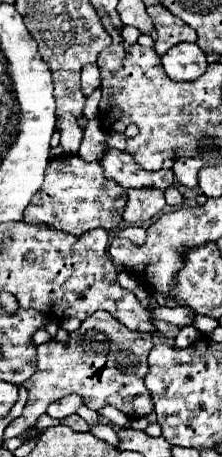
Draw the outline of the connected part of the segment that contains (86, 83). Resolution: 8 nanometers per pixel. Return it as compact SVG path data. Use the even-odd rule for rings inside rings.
M97 64L83 66L83 70L81 70L81 90L83 90L83 94L89 96L99 84L101 84L101 78L99 78Z

